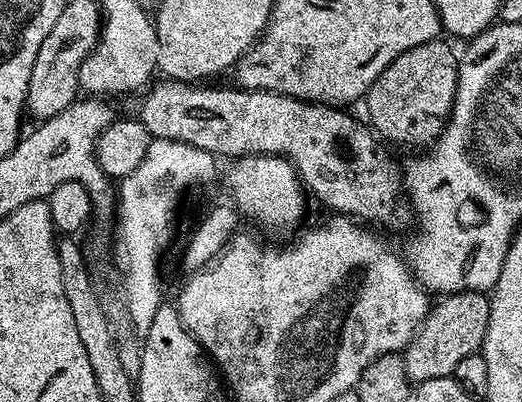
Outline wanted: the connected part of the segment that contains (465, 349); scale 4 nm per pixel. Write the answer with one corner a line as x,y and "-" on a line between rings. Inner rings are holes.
463,290
443,295
439,300
442,301
419,320
400,356
405,377
415,385
432,378
453,376
460,358
468,358
479,351
482,335
486,333
490,302
483,293

